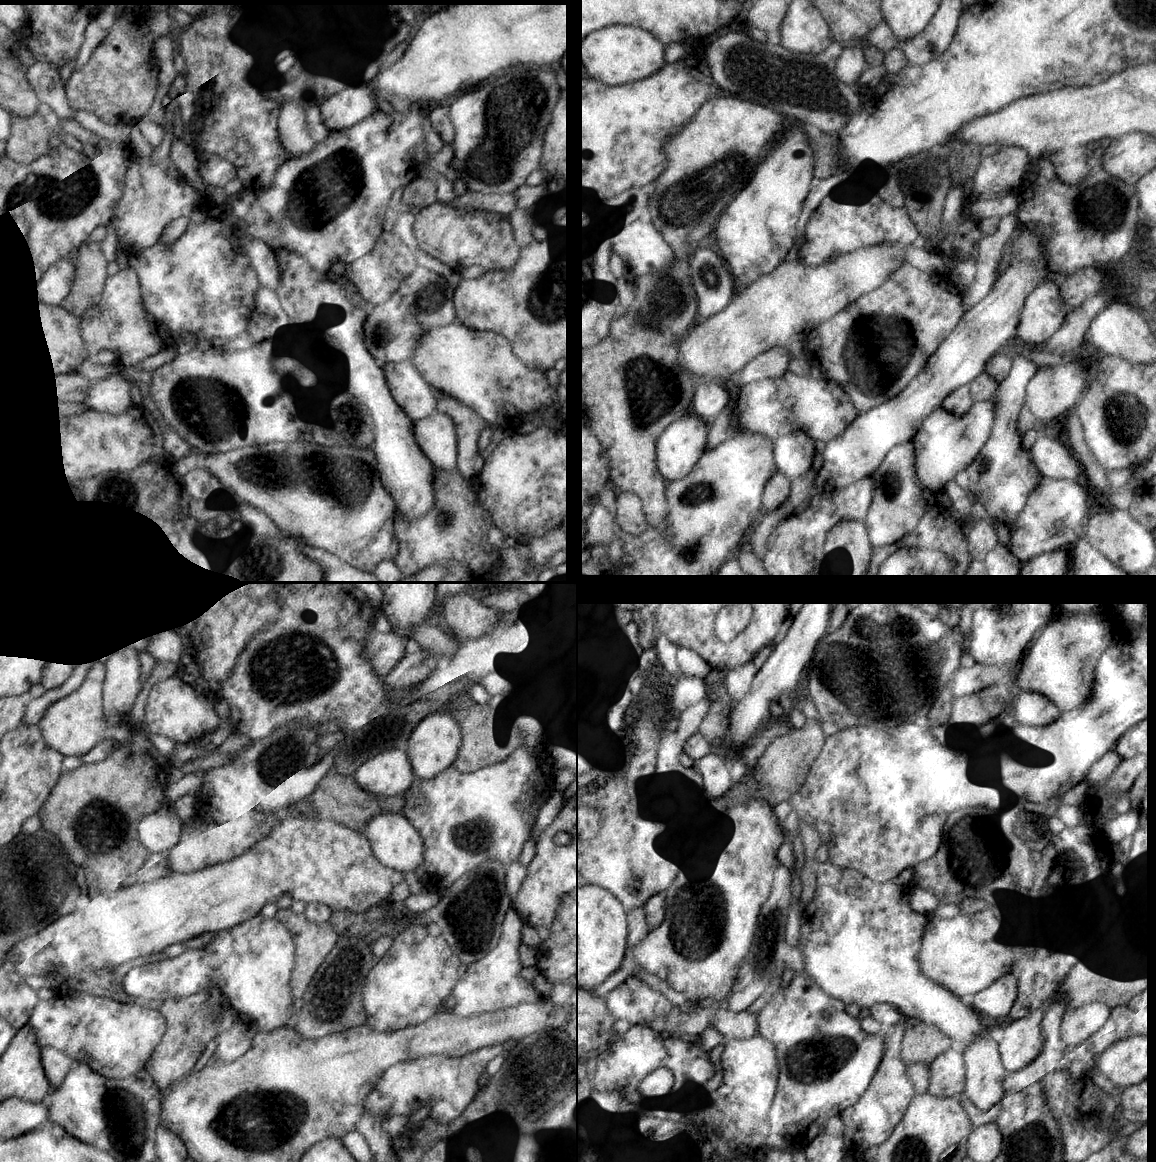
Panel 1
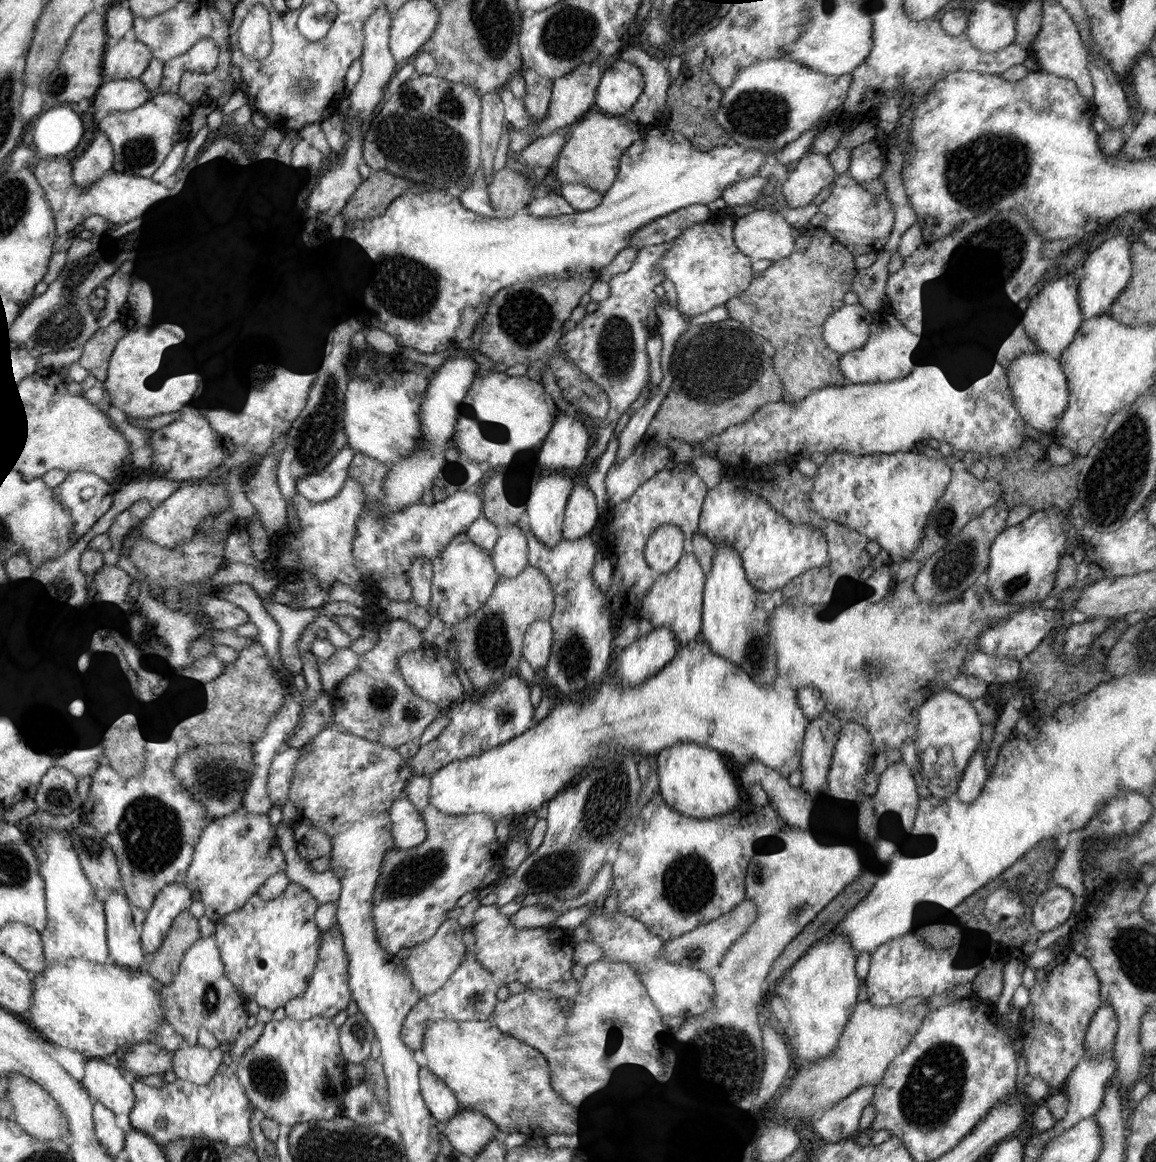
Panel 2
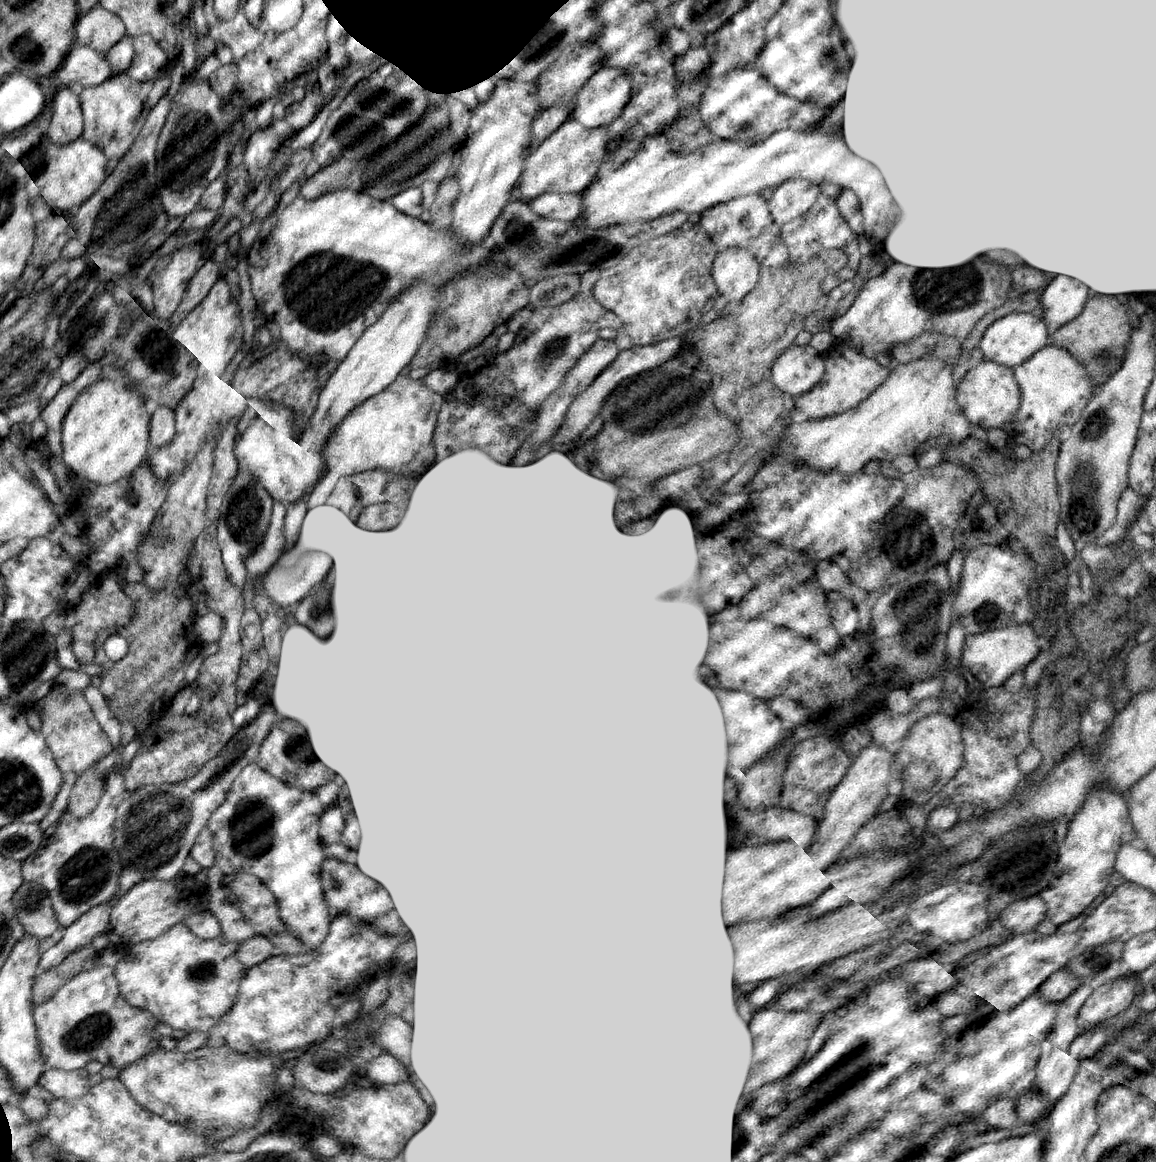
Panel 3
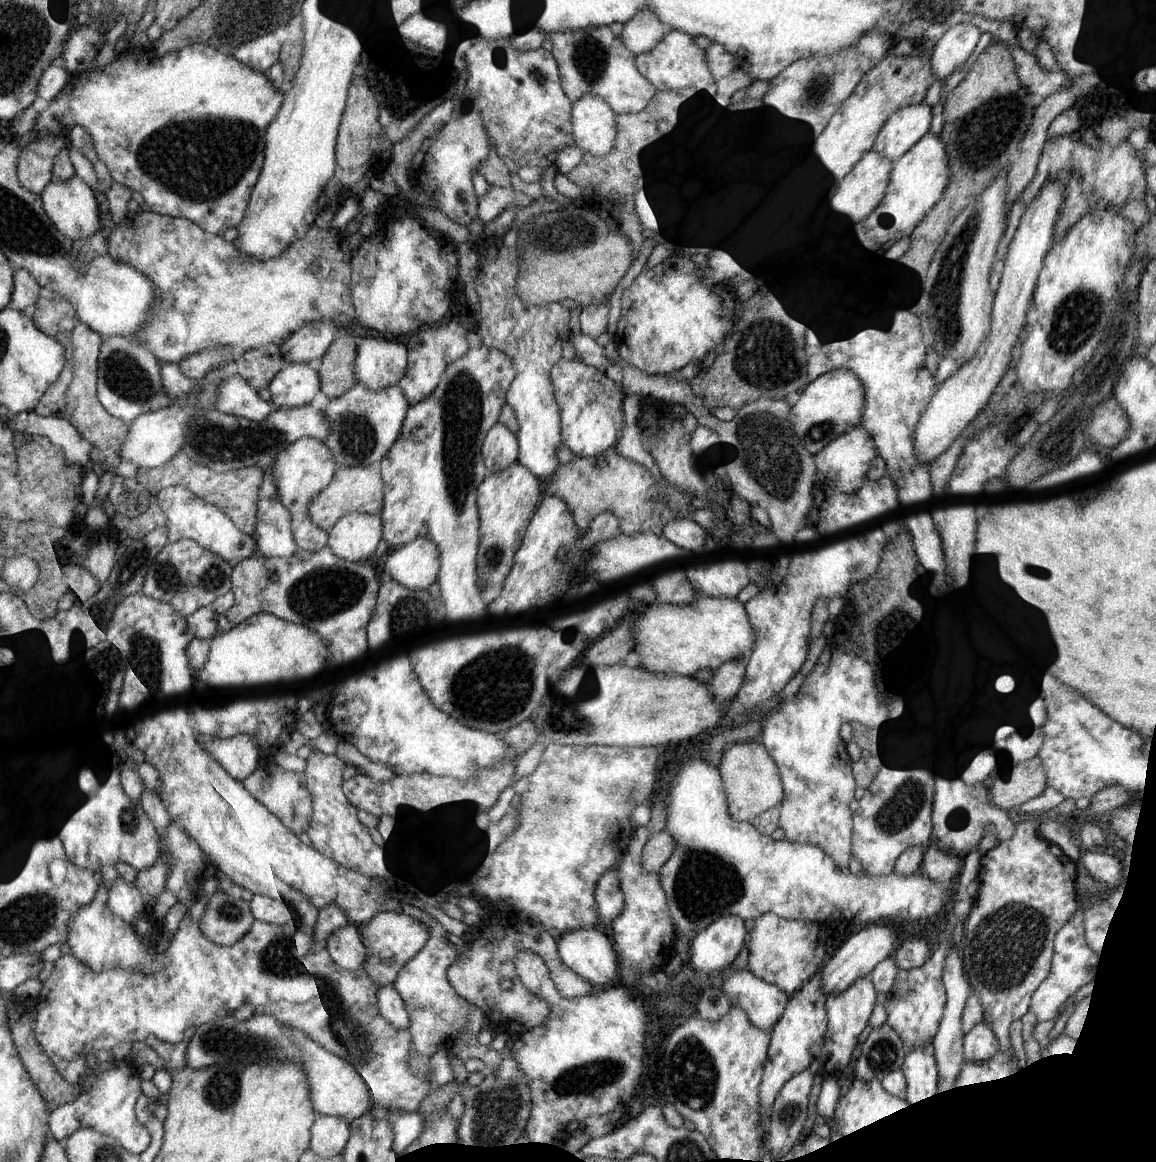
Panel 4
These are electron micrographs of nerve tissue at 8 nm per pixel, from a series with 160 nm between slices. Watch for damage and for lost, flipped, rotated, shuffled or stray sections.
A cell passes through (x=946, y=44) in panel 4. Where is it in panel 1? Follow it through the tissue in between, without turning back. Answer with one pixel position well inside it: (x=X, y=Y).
(x=434, y=745)

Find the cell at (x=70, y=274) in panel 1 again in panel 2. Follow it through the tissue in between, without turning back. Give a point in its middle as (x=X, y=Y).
(x=158, y=923)

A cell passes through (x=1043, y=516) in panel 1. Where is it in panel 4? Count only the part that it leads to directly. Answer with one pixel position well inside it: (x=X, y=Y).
(x=915, y=1007)

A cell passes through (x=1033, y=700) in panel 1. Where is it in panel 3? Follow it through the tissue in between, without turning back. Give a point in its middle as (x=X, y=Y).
(x=561, y=208)

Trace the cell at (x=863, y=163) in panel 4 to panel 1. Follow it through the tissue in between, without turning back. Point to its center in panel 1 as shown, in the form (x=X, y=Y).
(x=396, y=844)

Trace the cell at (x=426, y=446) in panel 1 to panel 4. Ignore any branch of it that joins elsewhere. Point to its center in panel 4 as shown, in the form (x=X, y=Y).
(x=397, y=936)

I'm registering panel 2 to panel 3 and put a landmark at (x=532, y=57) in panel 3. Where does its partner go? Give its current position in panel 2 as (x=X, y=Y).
(x=552, y=50)

